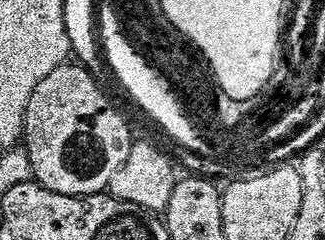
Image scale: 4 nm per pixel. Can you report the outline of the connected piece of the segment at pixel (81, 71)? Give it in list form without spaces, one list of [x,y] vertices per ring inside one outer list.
[[[65,61],[54,68],[30,93],[30,101],[24,114],[22,145],[28,150],[32,179],[41,183],[54,193],[67,195],[94,195],[107,188],[110,177],[126,161],[126,153],[130,153],[130,145],[134,142],[134,134],[128,128],[124,115],[104,96],[102,88],[96,84],[97,76],[87,67],[76,61]]]

